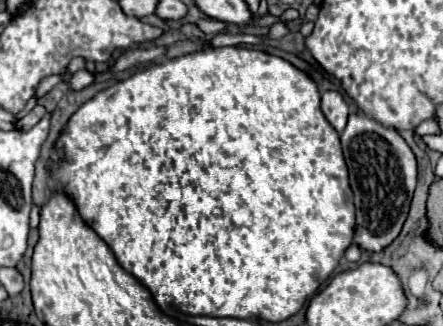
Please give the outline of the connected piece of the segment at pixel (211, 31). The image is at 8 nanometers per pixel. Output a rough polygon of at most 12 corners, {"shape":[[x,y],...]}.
{"shape":[[214,18],[198,20],[208,36],[216,36],[228,28],[226,22]]}

